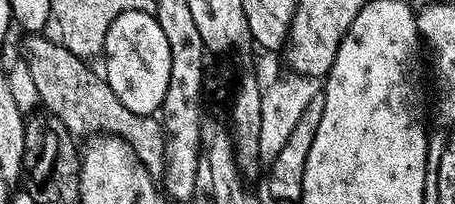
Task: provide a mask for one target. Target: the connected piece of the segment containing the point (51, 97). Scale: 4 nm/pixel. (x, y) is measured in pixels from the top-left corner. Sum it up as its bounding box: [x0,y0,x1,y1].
[23,34,164,175]

